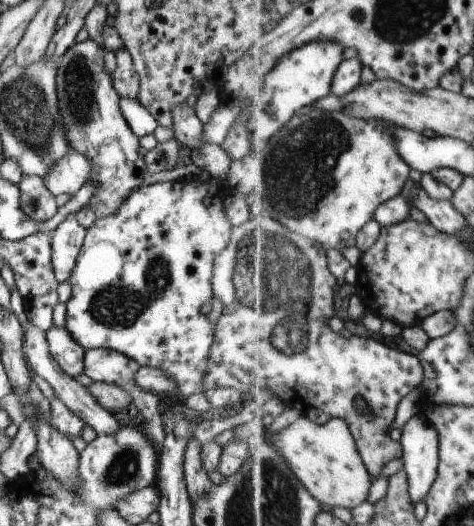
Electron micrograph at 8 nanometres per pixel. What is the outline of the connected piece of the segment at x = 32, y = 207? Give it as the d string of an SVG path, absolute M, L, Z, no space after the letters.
M22 176L19 182L21 202L26 216L36 222L50 220L58 210L56 197L38 176Z

